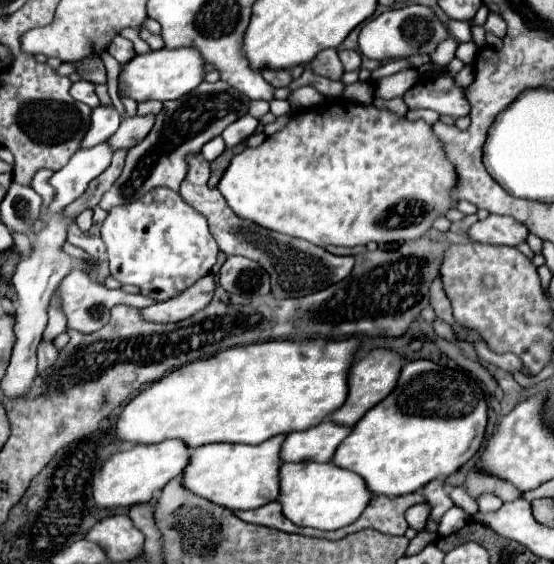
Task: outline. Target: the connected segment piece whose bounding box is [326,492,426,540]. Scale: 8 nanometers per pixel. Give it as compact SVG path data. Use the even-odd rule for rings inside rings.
M420 492L404 494L404 496L396 496L396 498L376 496L354 524L344 526L344 528L334 530L334 532L326 532L326 538L338 540L338 538L344 538L348 534L354 534L354 532L366 530L366 528L372 528L372 530L378 530L378 532L390 534L390 536L402 536L408 528L408 524L404 520L404 512L410 506L418 504L414 500L426 502L426 498Z

